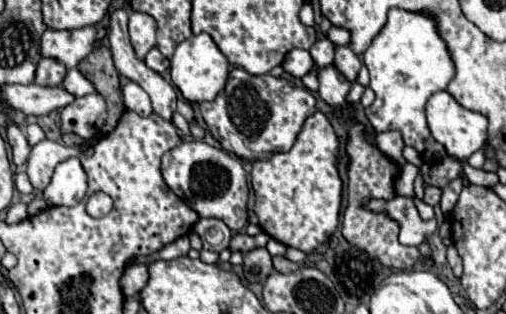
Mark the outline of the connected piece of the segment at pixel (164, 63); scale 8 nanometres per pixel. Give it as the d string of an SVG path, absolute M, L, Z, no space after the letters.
M152 48L152 50L146 54L144 62L146 62L146 66L148 66L150 70L154 70L154 72L158 72L158 74L162 74L162 72L170 66L170 60L168 60L166 56L162 56L162 52L160 52L158 48Z

